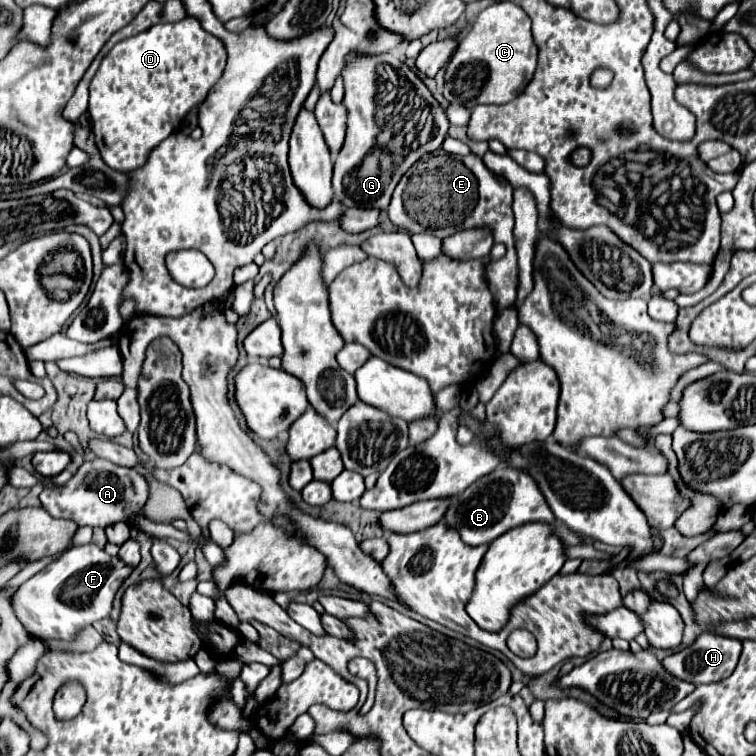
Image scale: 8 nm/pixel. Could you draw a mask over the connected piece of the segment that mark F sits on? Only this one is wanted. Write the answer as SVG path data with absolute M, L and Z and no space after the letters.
M94 543L72 547L16 589L12 597L14 611L34 637L72 641L78 629L110 615L114 595L132 569L130 565L122 565L120 557L110 557Z

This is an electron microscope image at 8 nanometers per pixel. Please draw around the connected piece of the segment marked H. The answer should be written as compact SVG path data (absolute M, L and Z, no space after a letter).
M702 633L694 645L690 645L688 649L682 649L674 655L668 655L662 665L664 669L682 679L682 681L690 681L694 685L700 685L700 683L714 683L714 681L722 681L726 677L732 675L734 667L738 665L738 657L742 653L742 643L738 639L728 639L728 637L718 637L718 635L712 635L712 633Z

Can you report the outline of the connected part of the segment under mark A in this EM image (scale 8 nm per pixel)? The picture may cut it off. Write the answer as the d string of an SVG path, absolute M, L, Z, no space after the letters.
M94 459L86 461L74 477L58 489L44 489L40 493L42 507L52 515L60 519L72 519L78 525L90 525L90 527L106 527L116 521L126 521L128 513L138 515L142 511L142 505L148 499L148 483L136 469L118 467L106 459Z

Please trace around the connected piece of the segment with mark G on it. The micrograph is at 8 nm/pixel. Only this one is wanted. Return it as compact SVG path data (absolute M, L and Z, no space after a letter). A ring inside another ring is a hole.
M350 53L342 77L346 87L344 105L348 109L348 129L346 141L334 161L334 197L344 209L362 207L386 211L400 177L424 153L442 145L450 123L418 75L390 53L374 57ZM378 117L382 117L382 129L376 125Z

